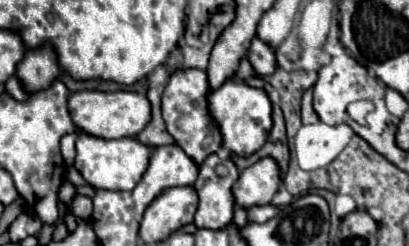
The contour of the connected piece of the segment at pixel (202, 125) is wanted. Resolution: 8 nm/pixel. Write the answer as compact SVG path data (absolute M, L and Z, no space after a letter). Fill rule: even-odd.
M184 68L176 70L170 76L162 96L162 118L166 122L166 130L196 164L202 164L202 160L208 154L218 152L222 146L222 134L218 130L218 124L208 112L208 94L210 94L210 84L206 72L198 68Z

